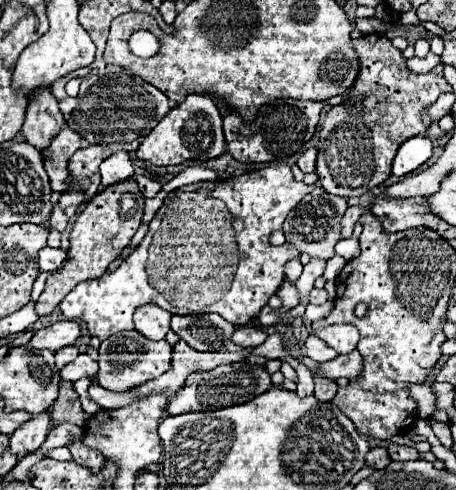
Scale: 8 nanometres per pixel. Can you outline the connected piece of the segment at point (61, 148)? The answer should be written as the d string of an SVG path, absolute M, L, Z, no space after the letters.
M64 127L52 141L50 145L42 151L42 159L44 159L44 169L50 177L52 189L62 193L66 191L66 165L68 159L72 155L72 151L82 147L82 137L76 135L76 131L72 131L70 127Z

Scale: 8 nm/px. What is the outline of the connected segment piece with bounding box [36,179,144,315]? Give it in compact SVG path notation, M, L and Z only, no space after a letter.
M126 179L124 183L104 187L96 197L92 197L74 219L70 233L68 263L62 267L62 271L46 279L46 289L42 291L36 303L36 313L38 315L52 313L54 307L74 289L74 285L104 275L108 265L120 255L120 251L130 243L132 235L140 227L142 211L144 211L144 195L134 179Z

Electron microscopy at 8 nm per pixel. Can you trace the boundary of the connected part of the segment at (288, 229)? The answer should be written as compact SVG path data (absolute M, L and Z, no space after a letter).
M320 185L314 187L286 217L284 221L284 235L290 245L294 245L300 253L308 253L310 257L318 259L332 259L336 255L334 247L340 241L340 219L344 217L344 211L348 209L348 201L344 197L332 195L324 191Z

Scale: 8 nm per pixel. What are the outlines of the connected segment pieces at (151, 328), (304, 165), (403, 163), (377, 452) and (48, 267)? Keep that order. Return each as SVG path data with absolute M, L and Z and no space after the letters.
M148 303L136 309L134 323L144 337L158 341L164 339L166 333L170 331L170 313L154 303Z
M304 149L304 151L300 153L298 167L300 167L304 173L310 173L310 171L314 171L314 161L316 161L316 149Z
M416 135L412 139L406 139L400 147L400 151L396 151L394 163L392 163L392 173L398 177L408 175L410 171L418 169L422 163L426 163L432 155L432 143L428 137L424 135Z
M376 447L376 449L372 449L370 455L368 455L368 465L374 467L374 469L384 469L384 467L388 467L390 461L392 461L392 459L388 459L386 447Z
M44 247L40 251L40 271L54 271L62 265L62 261L66 259L66 251L64 249L52 249L52 247Z

